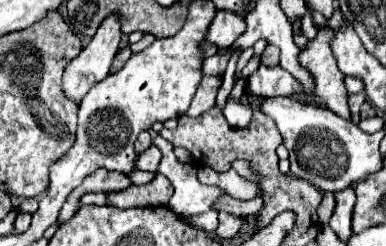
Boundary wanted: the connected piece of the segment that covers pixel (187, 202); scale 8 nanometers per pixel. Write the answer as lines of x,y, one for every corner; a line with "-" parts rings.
158,135
154,139
154,145
162,151
162,165
158,167
158,171
162,171
162,175
166,175
174,187
168,209
172,209
176,215
188,219
190,215
204,213
220,195
224,195
224,191
218,187
202,185
198,181
198,167
194,167
192,163
180,163
172,151
174,147
170,141

